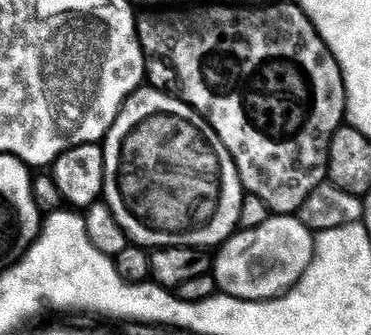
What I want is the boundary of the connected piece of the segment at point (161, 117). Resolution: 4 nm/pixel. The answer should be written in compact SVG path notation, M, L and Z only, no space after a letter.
M137 88L124 102L116 122L106 134L102 144L104 160L112 160L116 166L104 166L118 174L116 184L122 206L138 222L138 226L162 234L168 238L188 238L184 246L217 249L239 231L242 220L242 179L234 165L232 154L220 142L216 130L205 118L177 95L169 96L158 88Z

